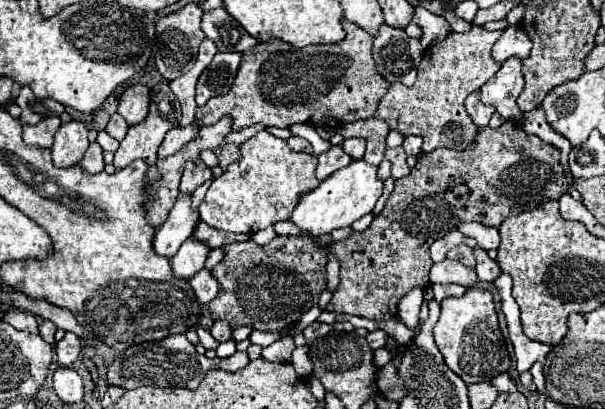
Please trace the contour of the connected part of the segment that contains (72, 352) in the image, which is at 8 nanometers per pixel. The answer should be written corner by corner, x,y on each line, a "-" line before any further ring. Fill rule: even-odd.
65,333
65,337
61,341
57,341
57,347
55,347
55,355
57,355
57,363
59,367
69,367
77,361
81,353
81,341
77,335
73,333

